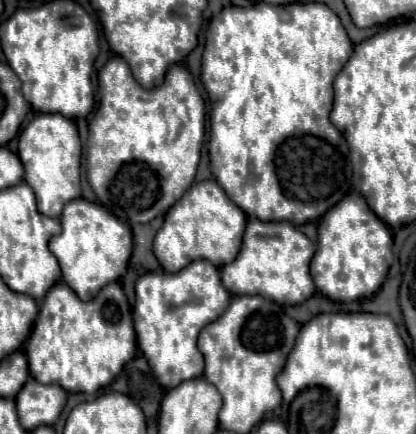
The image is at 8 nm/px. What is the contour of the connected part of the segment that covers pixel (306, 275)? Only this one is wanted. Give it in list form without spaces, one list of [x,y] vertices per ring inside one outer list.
[[[252,219],[246,225],[236,261],[220,267],[220,279],[224,289],[232,295],[262,295],[278,305],[298,305],[314,293],[314,281],[310,277],[310,261],[314,251],[314,243],[292,223],[264,223]]]

